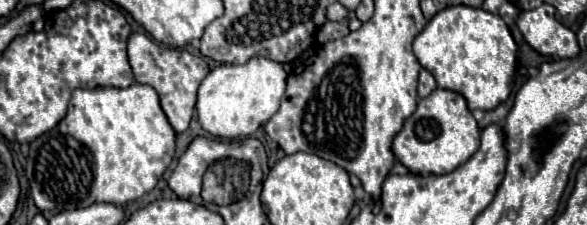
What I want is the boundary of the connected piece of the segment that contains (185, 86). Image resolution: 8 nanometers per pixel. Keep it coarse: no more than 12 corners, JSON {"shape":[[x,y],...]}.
{"shape":[[130,36],[136,82],[158,92],[176,132],[210,72],[200,56]]}

